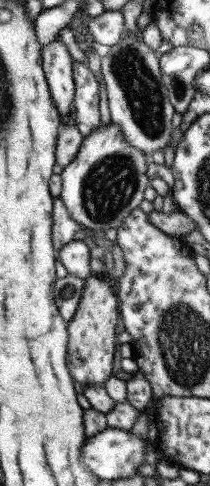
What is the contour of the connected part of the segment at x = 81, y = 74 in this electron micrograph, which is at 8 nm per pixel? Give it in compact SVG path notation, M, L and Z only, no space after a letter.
M73 61L74 78L76 81L76 96L74 101L76 126L85 136L90 136L101 127L101 113L99 113L99 84L95 73L85 62Z

